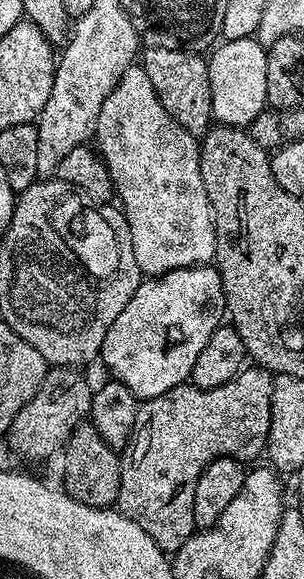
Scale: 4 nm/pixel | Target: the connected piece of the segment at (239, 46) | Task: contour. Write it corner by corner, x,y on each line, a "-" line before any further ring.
255,37
216,44
207,57
213,107
211,116
220,125
250,127
267,103
267,49

